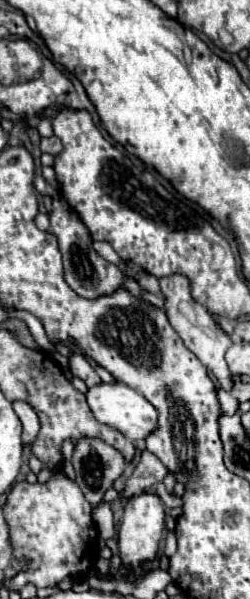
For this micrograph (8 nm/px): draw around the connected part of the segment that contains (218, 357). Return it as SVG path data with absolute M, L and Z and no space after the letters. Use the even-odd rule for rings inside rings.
M171 274L171 276L161 278L159 284L161 284L161 292L165 296L165 314L171 322L171 326L175 328L175 332L179 334L179 338L183 340L183 344L207 366L207 370L211 374L217 376L223 390L231 390L231 378L229 378L231 372L225 362L225 352L233 344L231 336L227 332L223 332L221 326L213 320L213 314L191 296L189 278L185 278L181 274Z

